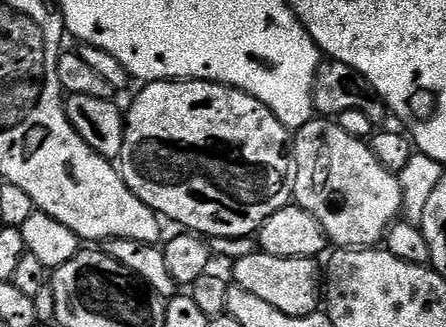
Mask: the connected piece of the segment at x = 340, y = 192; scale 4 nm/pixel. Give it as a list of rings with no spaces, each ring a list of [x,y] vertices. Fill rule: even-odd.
[[[314,119],[296,130],[291,145],[292,200],[303,211],[315,215],[323,227],[326,238],[334,246],[346,249],[368,249],[382,244],[389,226],[402,216],[401,182],[398,174],[387,171],[379,159],[369,150],[365,141],[355,139],[339,127],[333,119]]]

